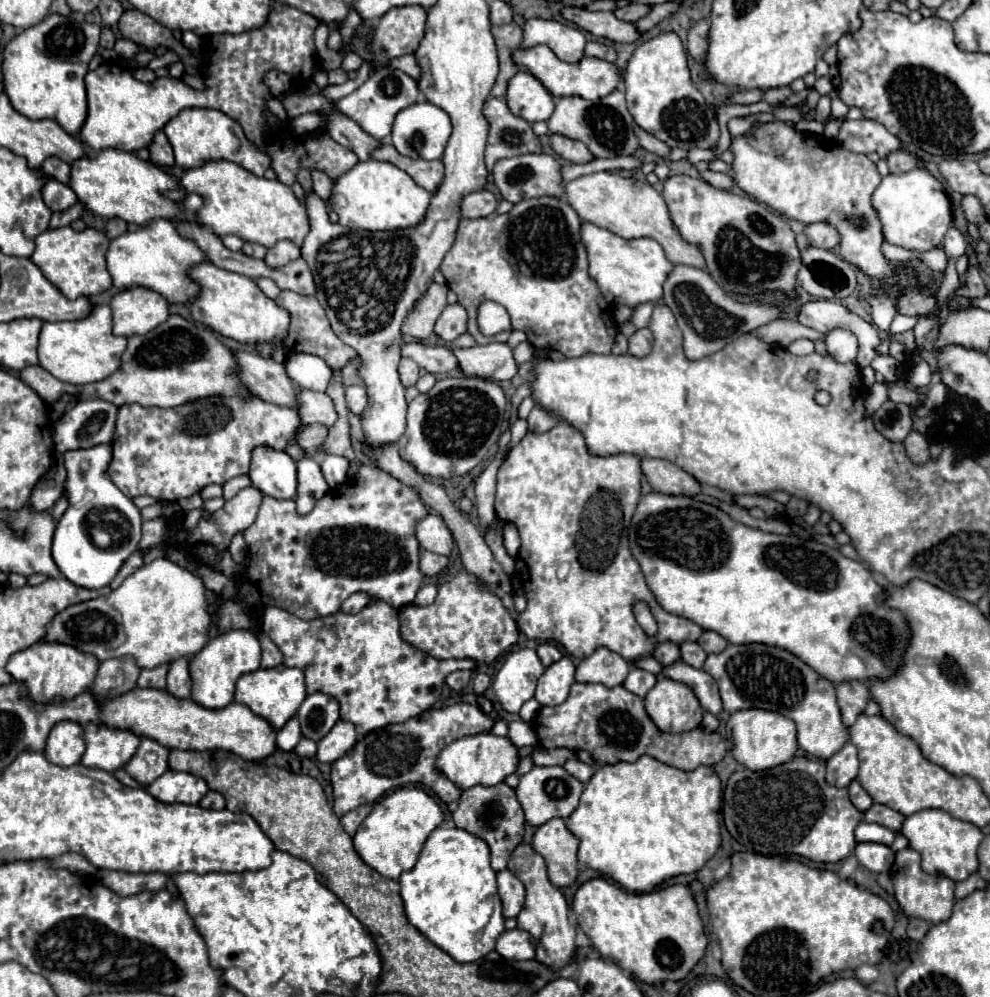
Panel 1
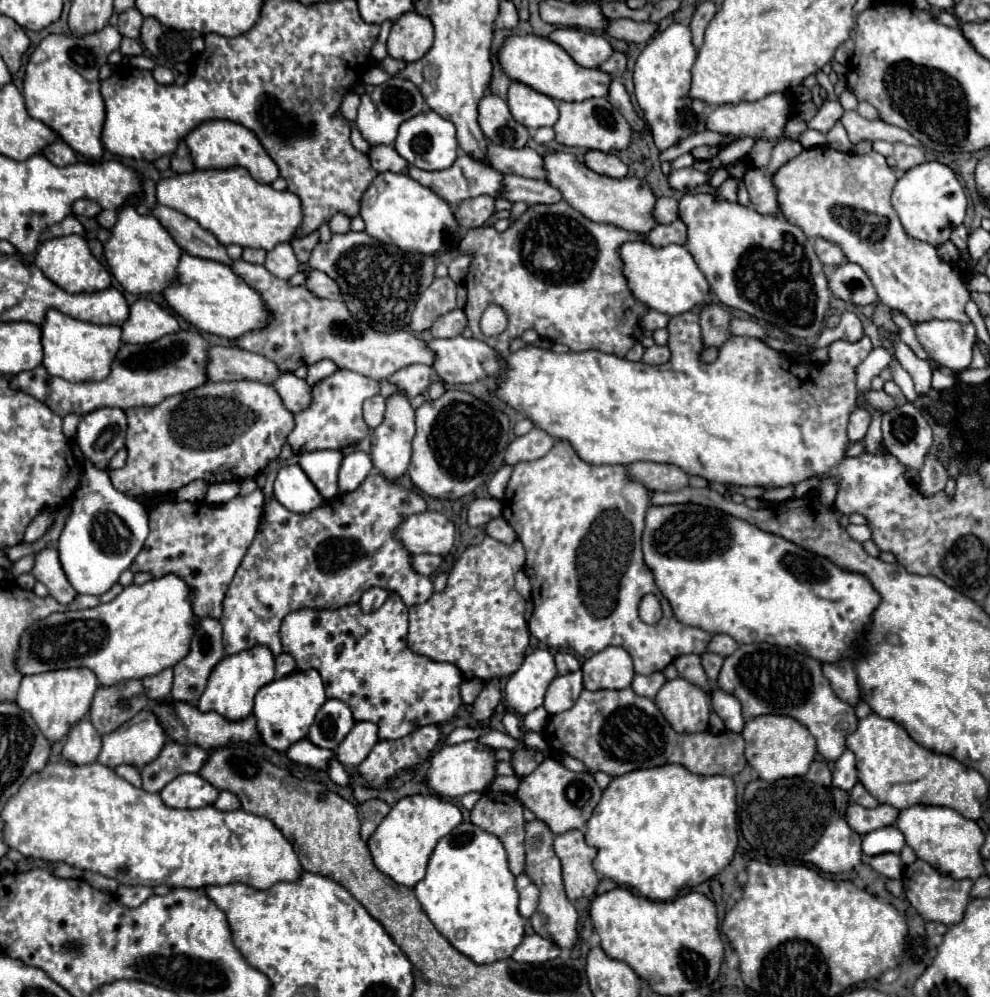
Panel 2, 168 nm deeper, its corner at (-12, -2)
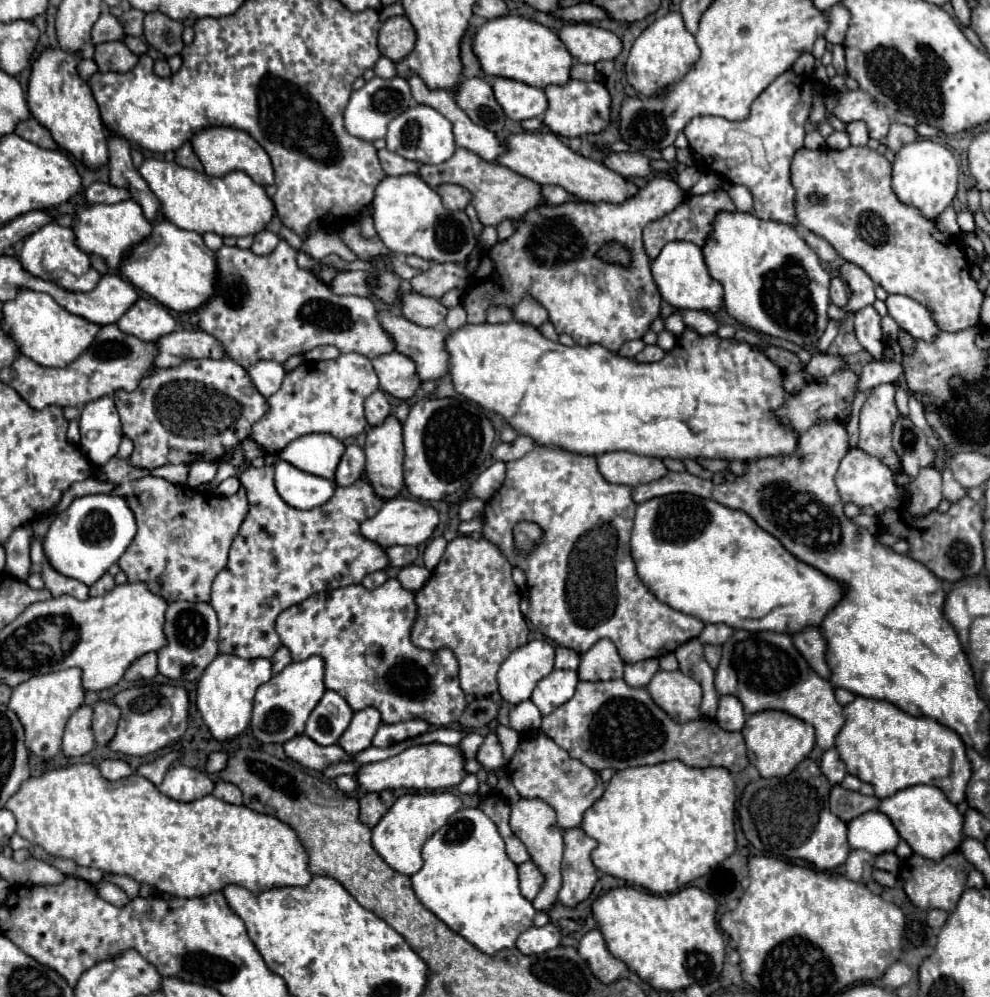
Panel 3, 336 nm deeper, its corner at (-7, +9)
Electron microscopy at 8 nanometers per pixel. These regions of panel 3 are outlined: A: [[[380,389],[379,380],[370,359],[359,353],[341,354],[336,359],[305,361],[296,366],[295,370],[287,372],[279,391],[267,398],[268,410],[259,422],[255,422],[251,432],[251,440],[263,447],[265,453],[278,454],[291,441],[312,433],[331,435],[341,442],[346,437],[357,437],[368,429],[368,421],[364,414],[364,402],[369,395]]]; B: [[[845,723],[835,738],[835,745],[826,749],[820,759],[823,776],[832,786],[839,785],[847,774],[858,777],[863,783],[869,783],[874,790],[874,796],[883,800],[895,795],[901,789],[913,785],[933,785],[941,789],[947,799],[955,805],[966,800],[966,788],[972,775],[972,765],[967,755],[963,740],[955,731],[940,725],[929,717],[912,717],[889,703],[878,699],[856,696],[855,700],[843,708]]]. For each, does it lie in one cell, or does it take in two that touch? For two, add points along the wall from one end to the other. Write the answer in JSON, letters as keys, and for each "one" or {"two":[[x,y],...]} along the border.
{"A":"one","B":{"two":[[835,746],[842,760],[847,773]]}}

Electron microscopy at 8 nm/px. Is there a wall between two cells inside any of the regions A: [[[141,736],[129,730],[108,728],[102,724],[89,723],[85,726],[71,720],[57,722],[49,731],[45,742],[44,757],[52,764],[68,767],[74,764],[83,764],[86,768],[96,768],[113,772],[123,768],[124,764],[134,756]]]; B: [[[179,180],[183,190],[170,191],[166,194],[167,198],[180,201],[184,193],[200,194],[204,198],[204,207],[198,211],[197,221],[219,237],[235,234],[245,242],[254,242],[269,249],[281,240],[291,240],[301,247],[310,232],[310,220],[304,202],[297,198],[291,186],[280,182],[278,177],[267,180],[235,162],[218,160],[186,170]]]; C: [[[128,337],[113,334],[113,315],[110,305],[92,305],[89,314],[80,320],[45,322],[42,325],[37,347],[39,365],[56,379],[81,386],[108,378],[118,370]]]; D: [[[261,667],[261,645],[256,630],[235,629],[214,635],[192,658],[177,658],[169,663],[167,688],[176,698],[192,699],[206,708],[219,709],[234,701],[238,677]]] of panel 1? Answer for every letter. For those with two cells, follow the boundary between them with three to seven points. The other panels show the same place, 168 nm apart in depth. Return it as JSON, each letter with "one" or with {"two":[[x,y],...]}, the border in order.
{"A":{"two":[[84,726],[84,750],[79,762]]},"B":"one","C":"one","D":{"two":[[189,659],[188,673],[191,679],[191,698]]}}

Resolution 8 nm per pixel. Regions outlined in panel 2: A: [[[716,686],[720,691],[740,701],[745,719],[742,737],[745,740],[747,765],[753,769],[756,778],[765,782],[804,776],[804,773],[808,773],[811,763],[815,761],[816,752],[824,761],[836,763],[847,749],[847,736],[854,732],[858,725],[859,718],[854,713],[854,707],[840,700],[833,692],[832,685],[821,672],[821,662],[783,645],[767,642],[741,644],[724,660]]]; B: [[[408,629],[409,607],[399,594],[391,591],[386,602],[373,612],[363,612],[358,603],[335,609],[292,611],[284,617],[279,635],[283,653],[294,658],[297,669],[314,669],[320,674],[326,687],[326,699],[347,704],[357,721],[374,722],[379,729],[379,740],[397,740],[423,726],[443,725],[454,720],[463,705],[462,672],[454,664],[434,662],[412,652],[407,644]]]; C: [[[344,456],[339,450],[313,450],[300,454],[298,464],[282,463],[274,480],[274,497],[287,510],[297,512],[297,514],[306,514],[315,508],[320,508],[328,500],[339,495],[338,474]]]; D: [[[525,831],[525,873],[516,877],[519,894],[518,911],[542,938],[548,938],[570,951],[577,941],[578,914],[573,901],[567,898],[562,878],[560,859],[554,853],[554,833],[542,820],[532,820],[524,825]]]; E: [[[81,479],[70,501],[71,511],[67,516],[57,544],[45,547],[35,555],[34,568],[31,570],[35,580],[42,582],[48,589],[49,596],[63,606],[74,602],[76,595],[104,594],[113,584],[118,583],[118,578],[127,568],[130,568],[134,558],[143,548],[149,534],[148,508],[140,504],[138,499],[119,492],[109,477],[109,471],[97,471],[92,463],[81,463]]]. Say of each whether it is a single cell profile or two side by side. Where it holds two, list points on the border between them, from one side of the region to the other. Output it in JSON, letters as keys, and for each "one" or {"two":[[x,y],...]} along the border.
{"A":{"two":[[745,721],[767,713],[789,715],[810,732],[817,751]]},"B":"one","C":{"two":[[298,464],[319,493],[327,500]]},"D":{"two":[[525,872],[539,891],[537,906],[528,920]]},"E":{"two":[[55,545],[59,564],[67,581],[77,594]]}}

